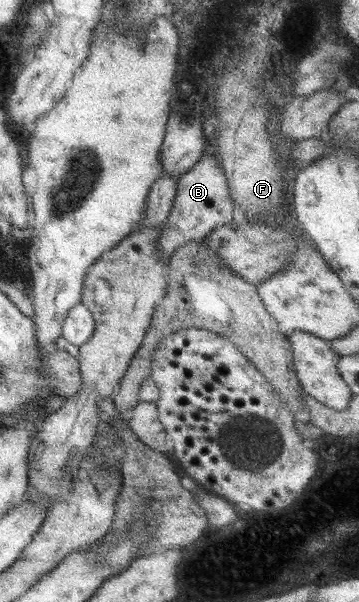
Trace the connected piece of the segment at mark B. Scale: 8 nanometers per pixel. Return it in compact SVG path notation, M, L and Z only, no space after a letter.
M204 155L191 171L178 176L175 198L168 219L160 228L156 246L160 256L169 260L170 256L184 244L192 240L202 240L215 227L222 227L232 221L234 202L220 160L213 155Z

